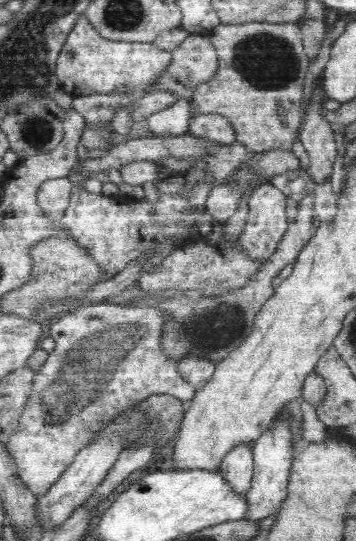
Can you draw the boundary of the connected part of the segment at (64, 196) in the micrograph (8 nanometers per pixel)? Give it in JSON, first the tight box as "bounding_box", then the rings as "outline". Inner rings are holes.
{"bounding_box":[37,177,74,220],"outline":[[[57,177],[43,182],[38,188],[37,202],[48,220],[61,220],[72,198],[74,187],[67,177]]]}

